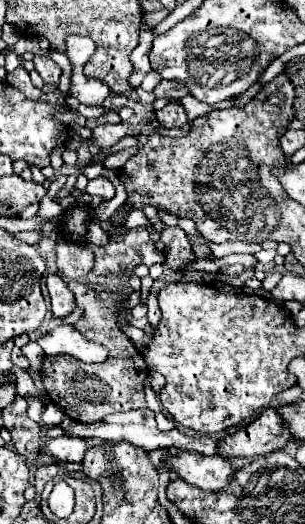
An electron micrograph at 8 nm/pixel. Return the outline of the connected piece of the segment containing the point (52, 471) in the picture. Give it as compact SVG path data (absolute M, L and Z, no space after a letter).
M46 464L46 466L40 466L40 468L36 470L34 488L36 488L36 498L38 498L38 502L40 502L40 494L42 494L42 490L44 490L44 484L46 484L48 480L54 480L56 476L62 476L62 474L66 474L66 470L64 470L60 464Z

